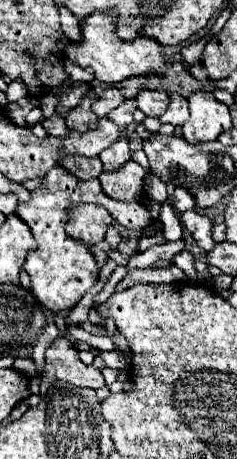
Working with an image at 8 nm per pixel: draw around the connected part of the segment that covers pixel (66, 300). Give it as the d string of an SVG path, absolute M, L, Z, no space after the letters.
M53 167L39 189L33 191L31 201L17 205L17 215L31 227L31 233L37 241L37 249L29 251L29 257L25 257L23 269L31 277L31 291L39 299L41 305L45 305L51 313L61 313L73 309L81 297L97 283L99 279L99 265L93 257L91 249L87 245L81 245L81 241L73 241L65 233L67 223L67 207L77 203L99 203L115 217L117 223L121 223L127 229L145 229L149 225L151 215L147 207L139 201L113 201L105 195L105 191L99 185L99 179L79 181L73 175L69 175L63 167Z

